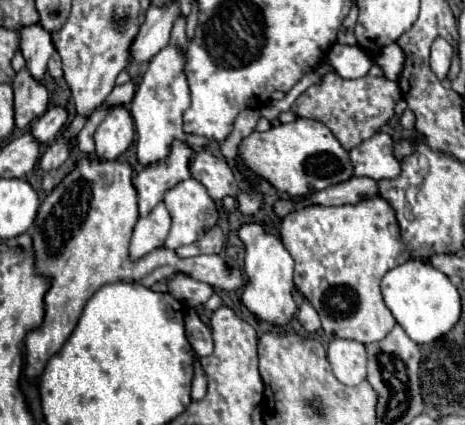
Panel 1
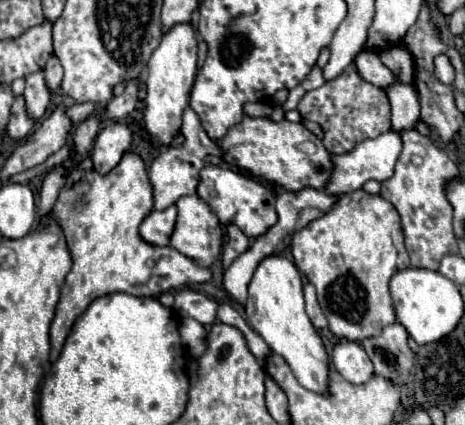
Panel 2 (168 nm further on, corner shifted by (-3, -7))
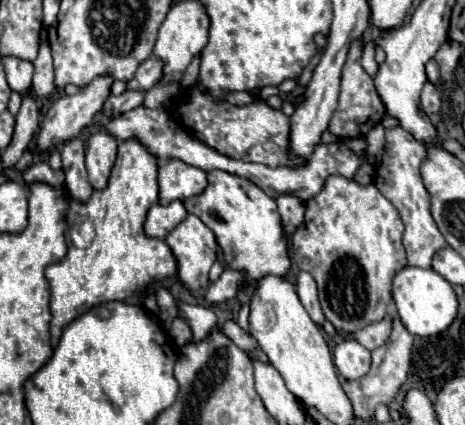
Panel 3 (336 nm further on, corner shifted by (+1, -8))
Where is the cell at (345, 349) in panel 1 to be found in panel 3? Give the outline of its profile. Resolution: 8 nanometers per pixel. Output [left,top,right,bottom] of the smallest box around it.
[333,338,371,380]

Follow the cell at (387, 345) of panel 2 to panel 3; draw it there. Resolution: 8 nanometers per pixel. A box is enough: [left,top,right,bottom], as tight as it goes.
[355,318,391,350]

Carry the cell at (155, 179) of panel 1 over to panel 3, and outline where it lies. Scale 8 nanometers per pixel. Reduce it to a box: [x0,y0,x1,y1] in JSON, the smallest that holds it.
[159,160,207,204]

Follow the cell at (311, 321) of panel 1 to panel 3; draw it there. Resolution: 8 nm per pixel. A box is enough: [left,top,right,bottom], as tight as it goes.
[297,272,325,326]

